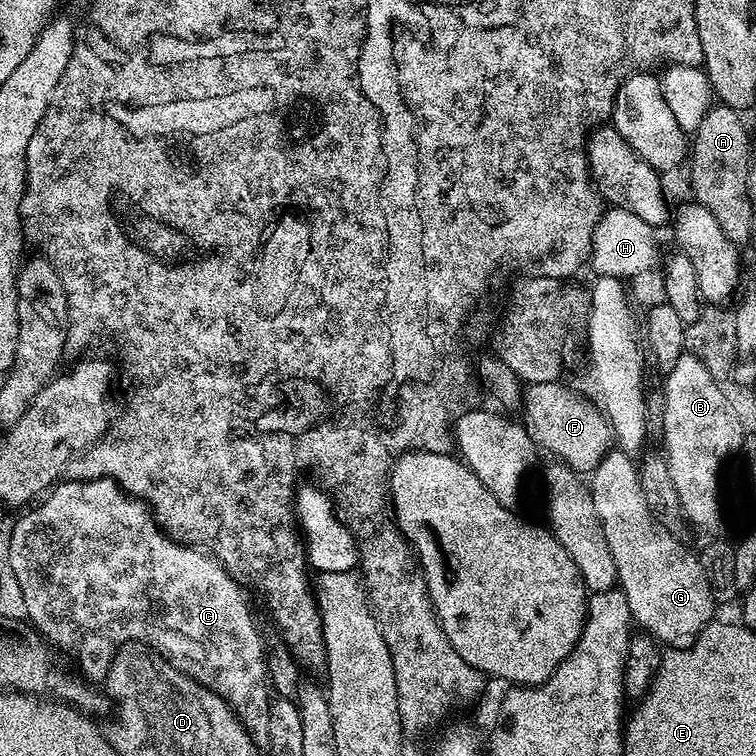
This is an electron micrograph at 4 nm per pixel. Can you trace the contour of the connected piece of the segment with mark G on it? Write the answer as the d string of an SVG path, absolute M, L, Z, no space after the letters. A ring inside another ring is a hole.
M612 450L592 469L590 491L594 510L598 510L610 554L614 554L618 587L626 594L633 621L661 645L685 648L707 624L713 623L710 582L702 574L699 555L691 552L679 535L669 532L647 505L640 485L640 469L637 461L632 460L629 453Z

